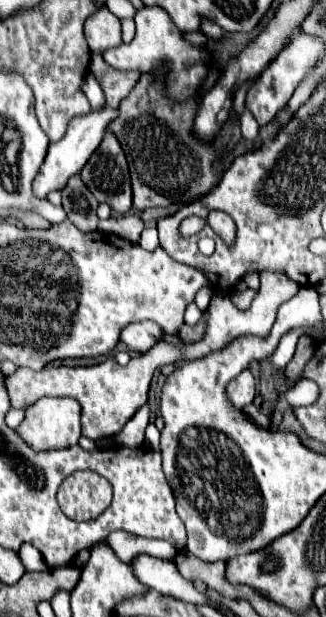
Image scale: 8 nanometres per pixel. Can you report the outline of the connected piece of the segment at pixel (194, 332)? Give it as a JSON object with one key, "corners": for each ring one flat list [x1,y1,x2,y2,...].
{"corners":[[204,311,202,318,195,326,189,326,184,323,176,336,188,342,199,341,204,336,204,327,206,326,207,317,208,315,206,315,206,311]]}

